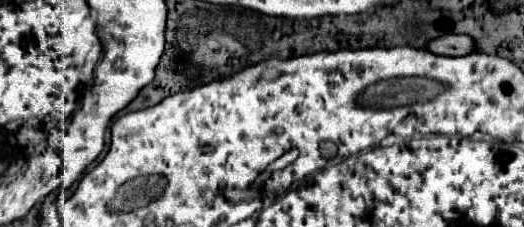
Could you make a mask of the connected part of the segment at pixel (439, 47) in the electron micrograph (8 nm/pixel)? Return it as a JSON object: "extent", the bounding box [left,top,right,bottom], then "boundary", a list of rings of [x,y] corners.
{"extent":[428,34,476,56],"boundary":[[[446,34],[438,40],[432,40],[428,44],[428,50],[434,54],[442,54],[442,56],[464,56],[464,54],[472,54],[476,50],[476,44],[470,36]]]}

